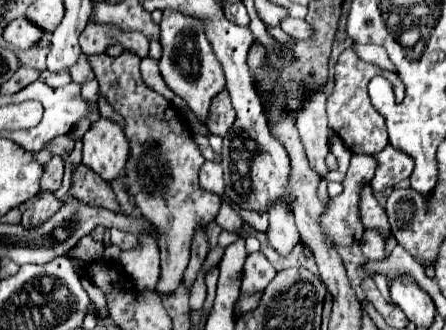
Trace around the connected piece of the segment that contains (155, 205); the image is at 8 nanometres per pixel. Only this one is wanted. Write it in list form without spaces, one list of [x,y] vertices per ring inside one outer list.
[[[125,51],[118,57],[92,55],[88,61],[99,81],[101,95],[125,119],[125,135],[131,145],[125,165],[125,191],[133,207],[159,229],[161,277],[155,291],[169,293],[177,287],[183,271],[187,269],[195,233],[215,221],[221,209],[221,197],[201,191],[197,175],[205,163],[205,157],[201,155],[199,145],[189,135],[189,129],[183,125],[181,117],[177,117],[179,121],[165,121],[171,103],[143,83],[139,69],[141,59],[131,51]]]

